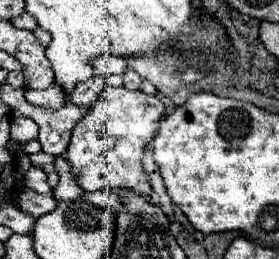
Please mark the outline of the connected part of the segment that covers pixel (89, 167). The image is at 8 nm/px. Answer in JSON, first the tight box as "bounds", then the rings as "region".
{"bounds":[63,86,165,202],"region":[[[123,86],[101,90],[97,102],[73,128],[69,148],[63,154],[63,158],[71,166],[75,182],[85,192],[129,188],[135,194],[143,196],[147,202],[153,202],[153,190],[149,186],[149,176],[141,164],[141,156],[147,142],[155,136],[157,124],[163,114],[165,106],[159,96],[147,96],[139,90],[131,92]]]}

